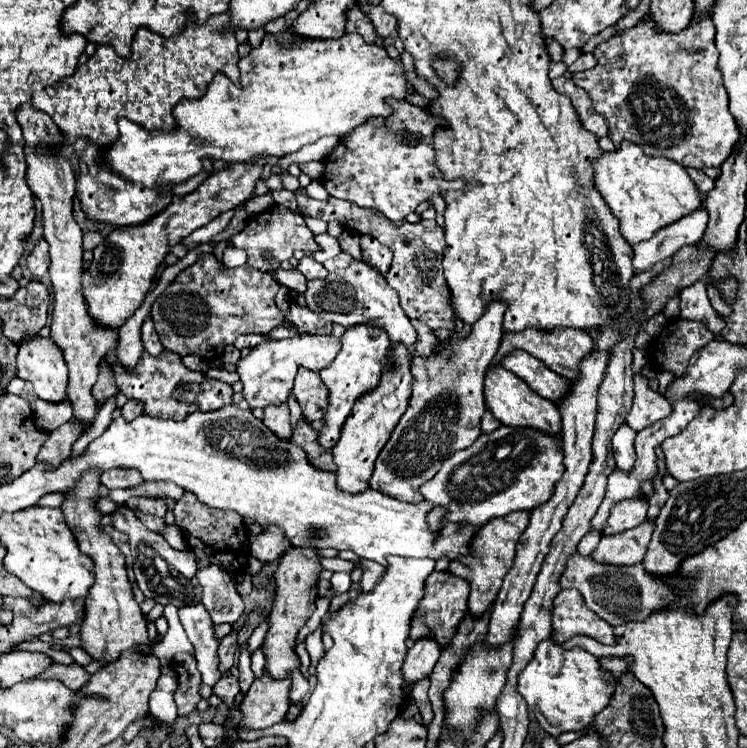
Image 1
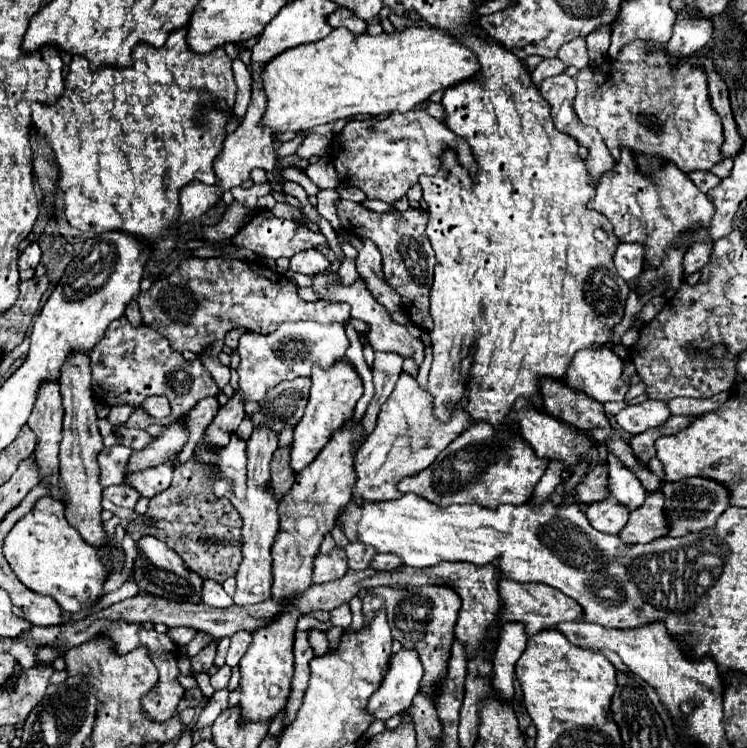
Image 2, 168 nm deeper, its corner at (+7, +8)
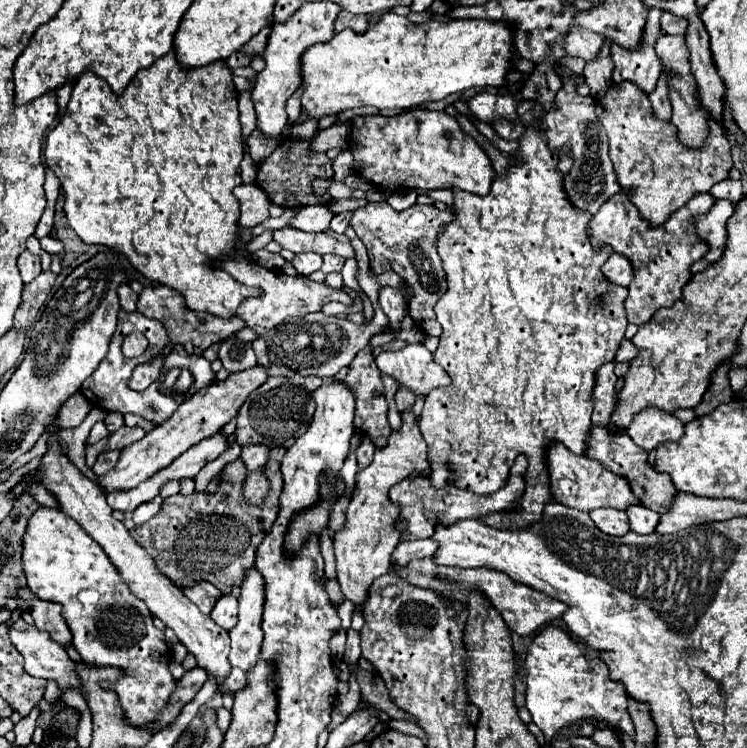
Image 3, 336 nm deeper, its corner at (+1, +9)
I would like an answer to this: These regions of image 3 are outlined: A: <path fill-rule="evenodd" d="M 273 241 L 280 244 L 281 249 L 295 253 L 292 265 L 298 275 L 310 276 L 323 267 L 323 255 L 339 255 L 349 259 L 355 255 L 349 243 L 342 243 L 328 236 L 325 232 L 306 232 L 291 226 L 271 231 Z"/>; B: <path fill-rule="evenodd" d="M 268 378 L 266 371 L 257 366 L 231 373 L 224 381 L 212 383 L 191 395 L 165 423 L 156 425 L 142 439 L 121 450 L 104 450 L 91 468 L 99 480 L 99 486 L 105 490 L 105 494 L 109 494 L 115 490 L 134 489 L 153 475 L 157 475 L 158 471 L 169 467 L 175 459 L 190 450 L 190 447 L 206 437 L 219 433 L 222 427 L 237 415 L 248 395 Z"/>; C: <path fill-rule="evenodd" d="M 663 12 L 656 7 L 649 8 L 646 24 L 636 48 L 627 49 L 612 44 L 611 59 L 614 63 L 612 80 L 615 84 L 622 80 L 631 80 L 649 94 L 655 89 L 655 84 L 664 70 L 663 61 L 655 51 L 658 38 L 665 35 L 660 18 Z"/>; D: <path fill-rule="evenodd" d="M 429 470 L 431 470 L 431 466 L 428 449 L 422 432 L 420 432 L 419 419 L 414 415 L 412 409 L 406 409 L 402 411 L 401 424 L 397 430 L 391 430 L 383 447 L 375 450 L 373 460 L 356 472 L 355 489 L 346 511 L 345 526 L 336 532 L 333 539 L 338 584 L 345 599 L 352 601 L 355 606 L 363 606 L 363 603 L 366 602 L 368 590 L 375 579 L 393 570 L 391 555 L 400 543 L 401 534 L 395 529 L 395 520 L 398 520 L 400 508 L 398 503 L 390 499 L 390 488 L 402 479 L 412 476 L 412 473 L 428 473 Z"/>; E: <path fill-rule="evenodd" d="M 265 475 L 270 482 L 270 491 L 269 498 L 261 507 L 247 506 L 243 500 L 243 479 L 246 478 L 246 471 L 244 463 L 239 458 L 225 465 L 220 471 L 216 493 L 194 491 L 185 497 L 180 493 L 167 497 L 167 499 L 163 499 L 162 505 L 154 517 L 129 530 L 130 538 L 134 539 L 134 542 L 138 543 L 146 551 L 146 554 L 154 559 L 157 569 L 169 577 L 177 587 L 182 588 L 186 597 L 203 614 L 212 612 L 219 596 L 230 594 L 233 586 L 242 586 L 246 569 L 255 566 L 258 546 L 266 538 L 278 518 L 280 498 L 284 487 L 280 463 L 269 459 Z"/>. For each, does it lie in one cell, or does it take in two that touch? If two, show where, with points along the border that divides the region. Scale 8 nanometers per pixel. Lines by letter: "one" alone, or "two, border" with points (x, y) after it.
A: two, border (296, 254), (298, 252), (313, 251), (322, 256)
B: two, border (121, 450), (113, 468), (106, 474), (97, 476)
C: one
D: one
E: two, border (182, 588), (196, 580), (203, 579), (211, 582), (223, 593)

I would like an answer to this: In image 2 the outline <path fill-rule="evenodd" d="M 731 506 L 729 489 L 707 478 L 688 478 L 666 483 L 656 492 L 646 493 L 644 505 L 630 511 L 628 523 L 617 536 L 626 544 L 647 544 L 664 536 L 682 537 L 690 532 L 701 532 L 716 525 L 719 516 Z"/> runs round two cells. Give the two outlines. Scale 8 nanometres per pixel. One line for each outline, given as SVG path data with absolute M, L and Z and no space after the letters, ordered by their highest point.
M694 477L674 483L663 482L659 490L665 496L665 515L669 525L667 536L682 537L690 532L701 532L706 528L712 528L724 510L731 506L729 489L707 478Z
M662 491L646 493L644 505L630 511L628 523L617 536L626 544L647 544L669 533Z

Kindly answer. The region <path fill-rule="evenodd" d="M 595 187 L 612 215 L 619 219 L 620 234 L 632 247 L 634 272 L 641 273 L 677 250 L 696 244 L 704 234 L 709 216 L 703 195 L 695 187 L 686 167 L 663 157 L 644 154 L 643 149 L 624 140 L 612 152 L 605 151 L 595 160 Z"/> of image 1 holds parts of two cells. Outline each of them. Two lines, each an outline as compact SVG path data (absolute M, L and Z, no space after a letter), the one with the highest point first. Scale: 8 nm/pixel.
M624 140L612 152L605 151L598 160L595 160L594 169L595 187L611 208L612 215L619 219L620 234L631 247L650 240L661 228L674 224L676 220L683 219L691 212L698 211L703 205L703 195L698 192L686 167L668 158L647 156L638 144L630 140Z
M705 205L691 212L674 224L663 227L650 240L632 246L632 266L634 272L641 273L665 258L674 256L677 250L696 244L704 234L709 222Z

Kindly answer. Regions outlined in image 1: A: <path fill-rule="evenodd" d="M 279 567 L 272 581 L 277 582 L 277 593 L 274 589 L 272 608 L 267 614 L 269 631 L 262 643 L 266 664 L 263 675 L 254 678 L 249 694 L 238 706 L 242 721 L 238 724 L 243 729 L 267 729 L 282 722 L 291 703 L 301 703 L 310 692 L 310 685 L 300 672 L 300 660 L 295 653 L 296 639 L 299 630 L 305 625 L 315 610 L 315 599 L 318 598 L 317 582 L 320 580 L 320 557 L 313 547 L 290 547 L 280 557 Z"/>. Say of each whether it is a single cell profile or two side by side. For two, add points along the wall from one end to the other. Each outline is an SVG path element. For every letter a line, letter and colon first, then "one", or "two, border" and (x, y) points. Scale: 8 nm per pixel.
A: two, border (264, 669), (275, 678), (285, 677), (288, 674), (291, 677), (289, 698), (292, 702)

